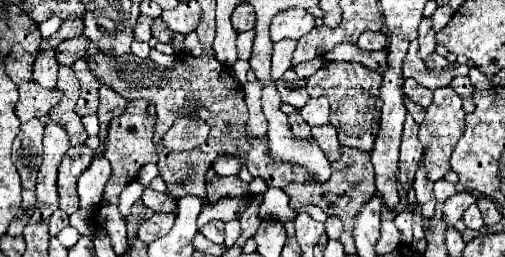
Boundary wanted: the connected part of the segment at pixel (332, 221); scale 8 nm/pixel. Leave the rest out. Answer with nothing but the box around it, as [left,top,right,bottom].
[325,216,343,238]

